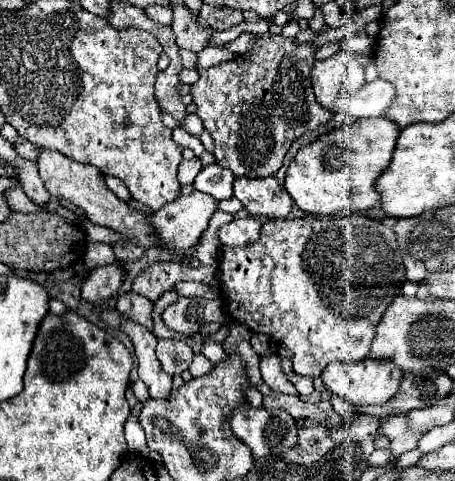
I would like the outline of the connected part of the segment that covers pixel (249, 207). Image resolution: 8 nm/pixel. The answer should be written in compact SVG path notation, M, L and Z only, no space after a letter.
M240 177L234 181L234 197L254 217L284 219L292 209L292 197L274 177Z

